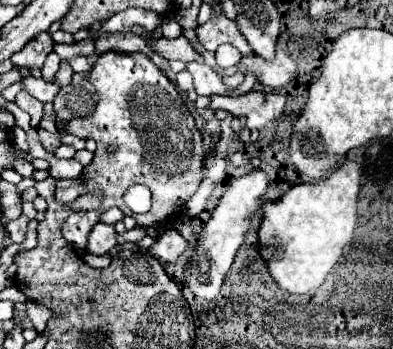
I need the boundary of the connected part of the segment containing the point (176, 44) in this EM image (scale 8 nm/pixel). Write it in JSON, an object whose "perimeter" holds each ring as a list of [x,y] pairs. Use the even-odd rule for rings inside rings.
{"perimeter":[[[134,27],[132,31],[138,33],[138,35],[142,35],[146,39],[146,43],[150,45],[150,49],[156,51],[158,55],[166,57],[168,61],[184,61],[184,63],[196,61],[196,63],[204,63],[204,59],[200,57],[200,53],[196,53],[192,49],[190,41],[184,35],[180,35],[178,39],[164,39],[164,37],[160,37],[156,41],[152,41],[152,33],[146,33],[140,27]]]}

